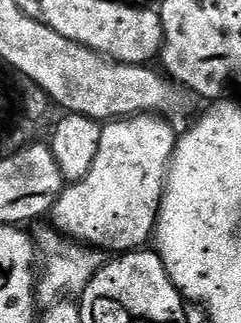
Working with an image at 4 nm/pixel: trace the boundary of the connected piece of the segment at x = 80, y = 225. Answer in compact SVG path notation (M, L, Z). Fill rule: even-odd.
M139 114L132 118L118 118L102 125L99 152L95 152L95 164L83 180L66 185L53 205L51 219L65 234L77 242L98 246L101 250L132 252L142 249L145 242L154 237L157 214L161 208L161 197L165 191L165 178L169 174L169 161L173 159L173 148L178 135L168 126L166 119L151 114Z

